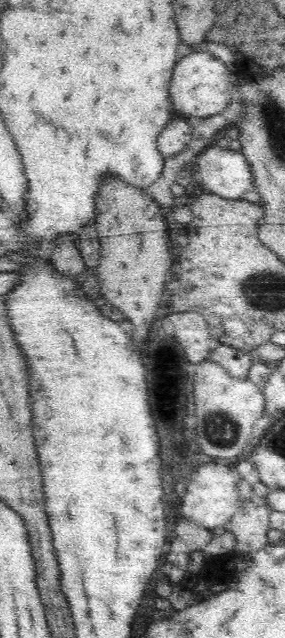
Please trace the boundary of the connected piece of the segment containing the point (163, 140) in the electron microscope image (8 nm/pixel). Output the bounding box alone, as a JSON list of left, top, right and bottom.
[156,119,192,158]

